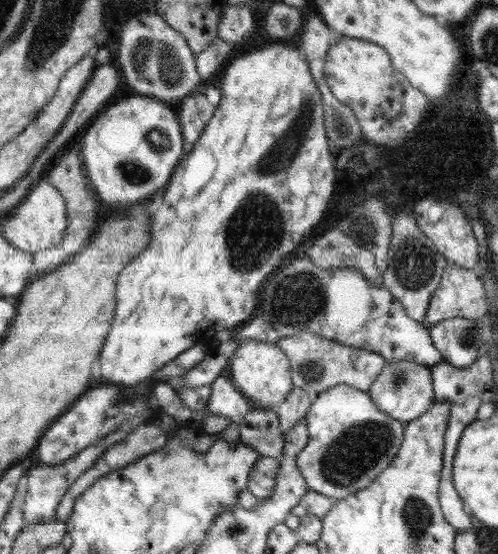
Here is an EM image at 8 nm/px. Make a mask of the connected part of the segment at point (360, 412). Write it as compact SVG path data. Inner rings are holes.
M339 385L314 395L306 415L307 445L297 454L297 469L305 478L307 487L333 500L345 499L349 494L355 494L367 487L397 455L403 443L406 422L393 419L381 411L371 400L367 392L355 387Z

